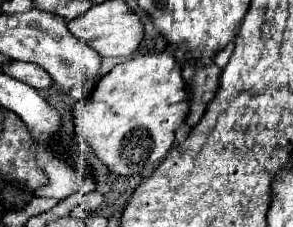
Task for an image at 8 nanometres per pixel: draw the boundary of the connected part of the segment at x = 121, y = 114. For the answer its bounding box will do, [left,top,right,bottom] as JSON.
[74,52,190,176]

